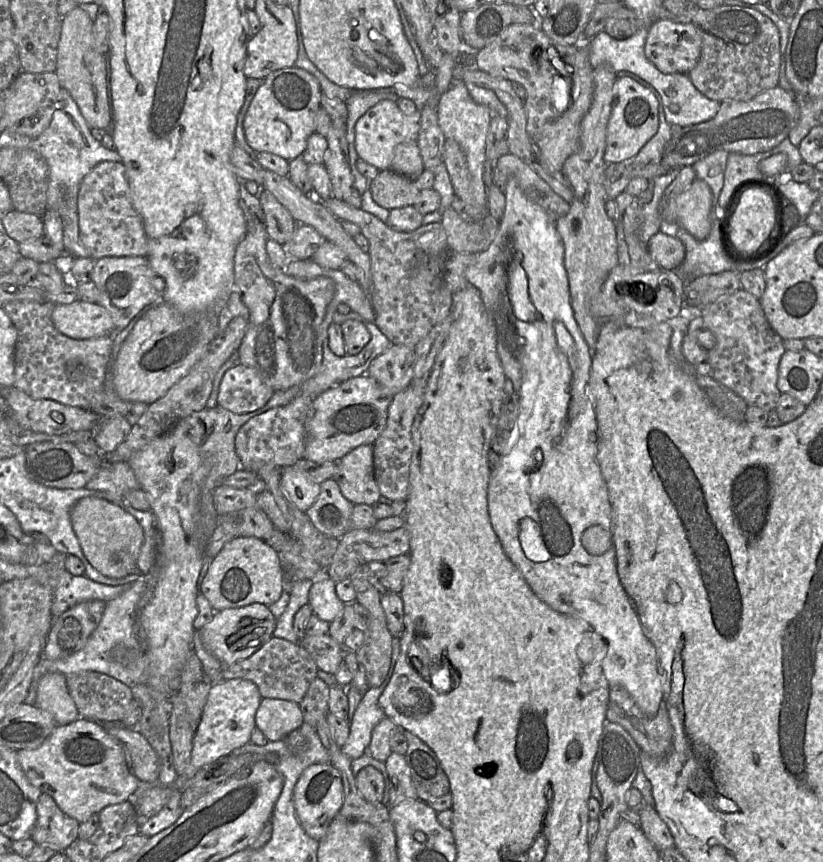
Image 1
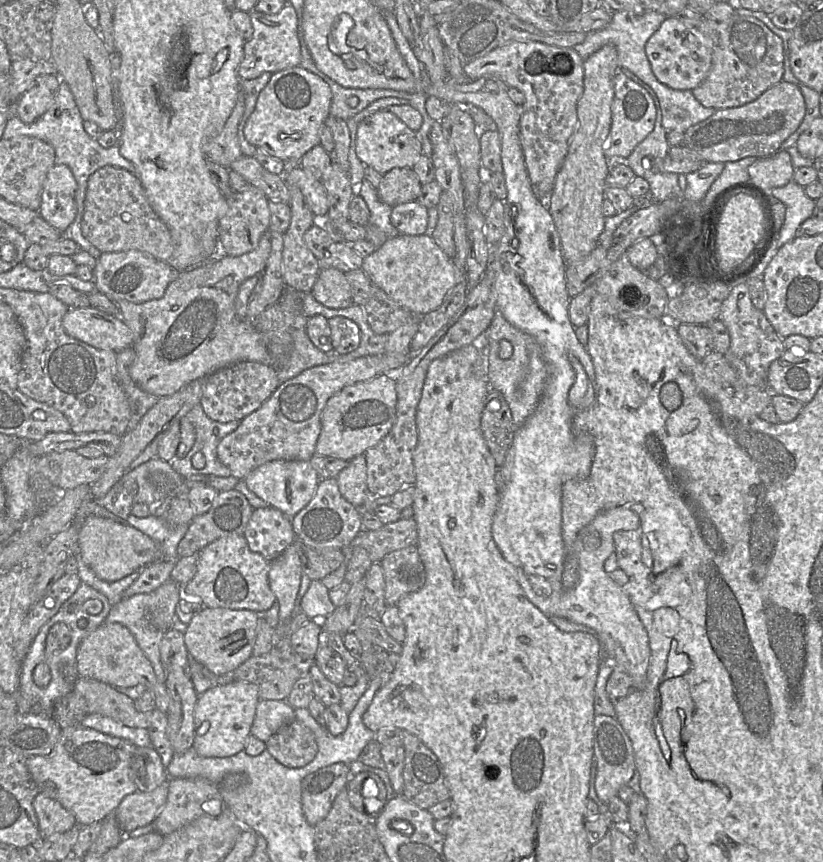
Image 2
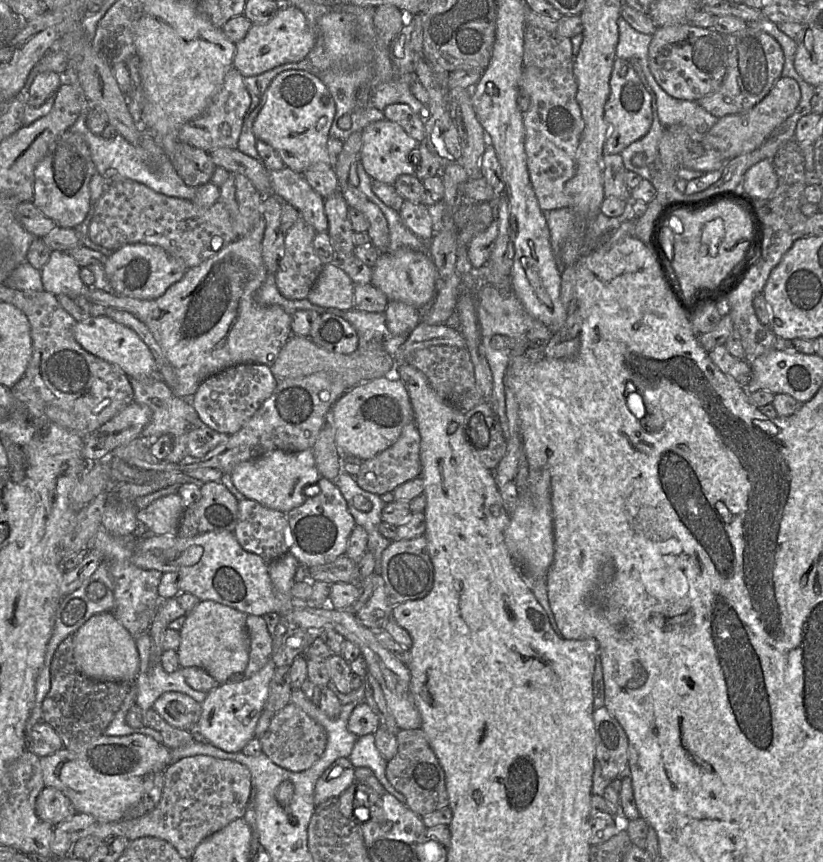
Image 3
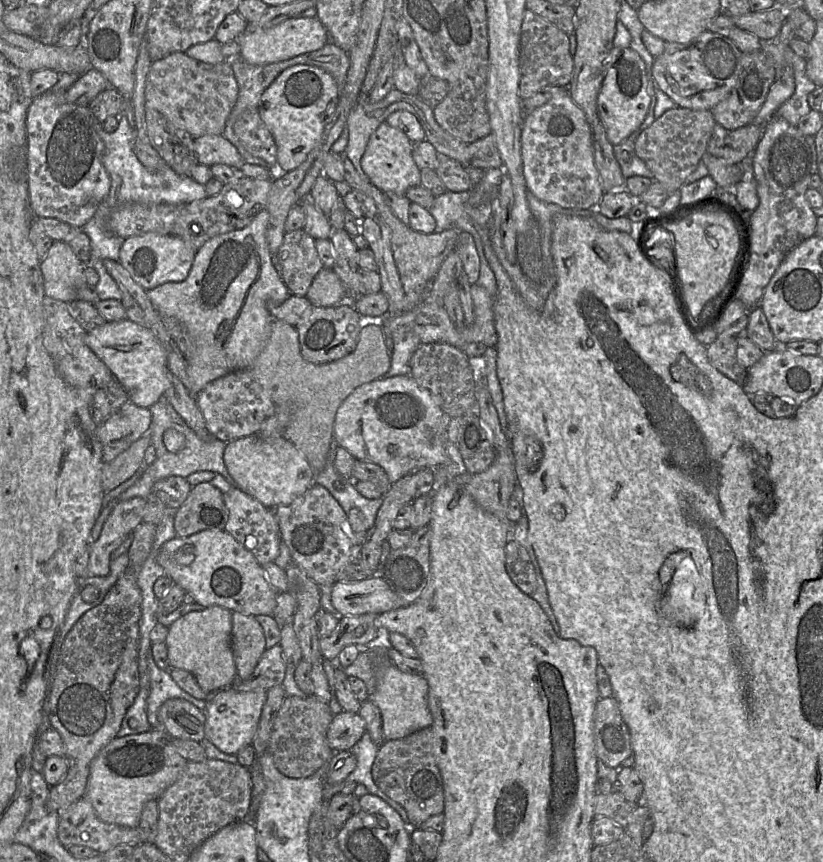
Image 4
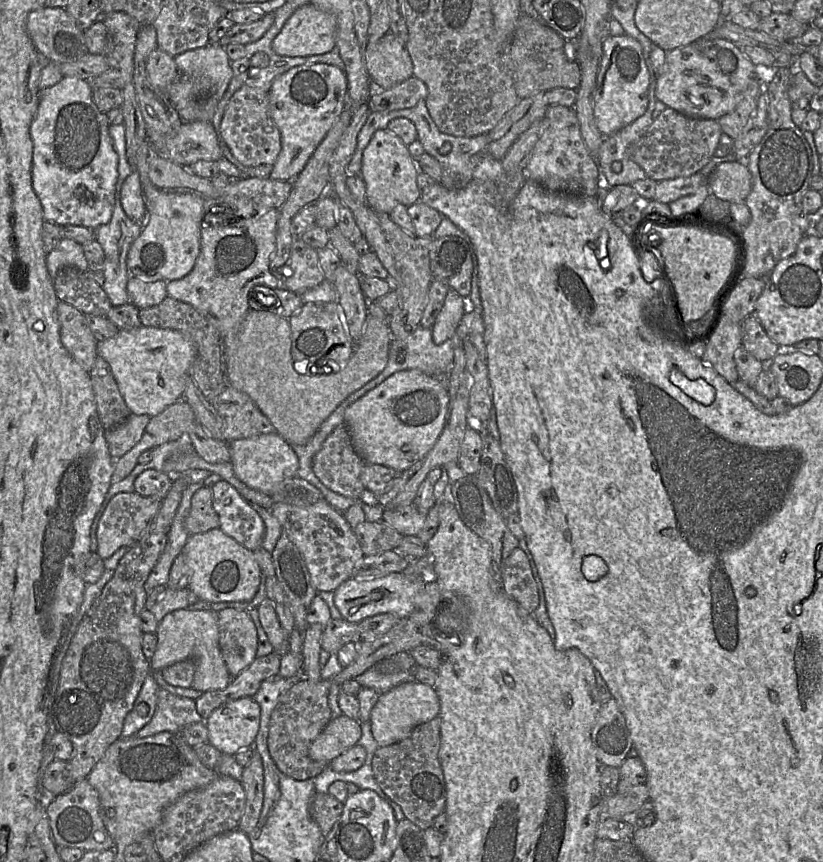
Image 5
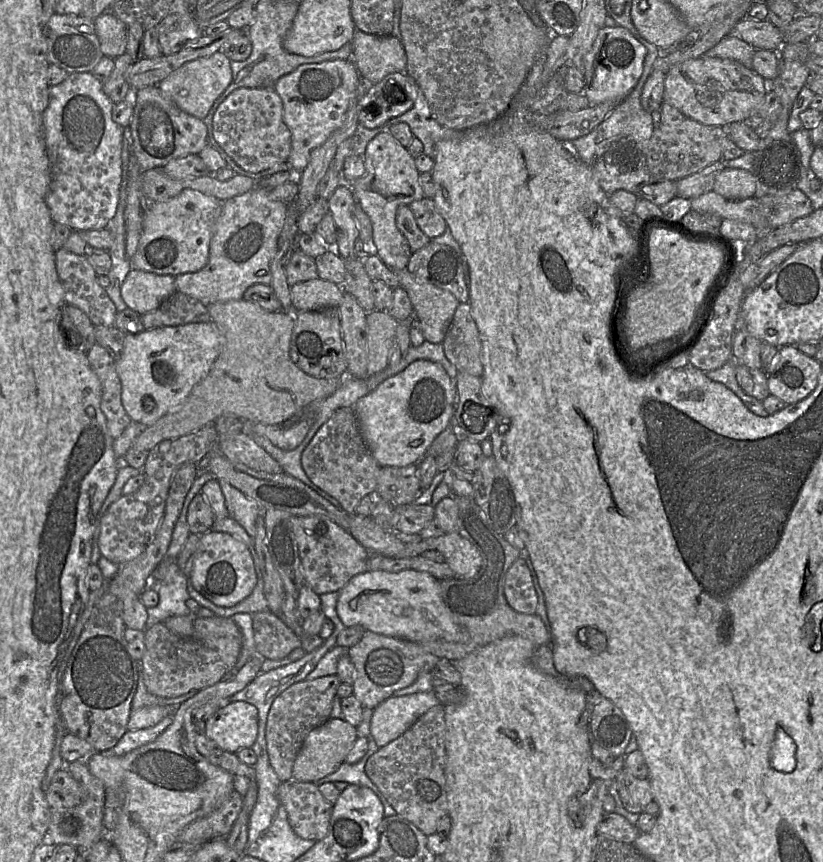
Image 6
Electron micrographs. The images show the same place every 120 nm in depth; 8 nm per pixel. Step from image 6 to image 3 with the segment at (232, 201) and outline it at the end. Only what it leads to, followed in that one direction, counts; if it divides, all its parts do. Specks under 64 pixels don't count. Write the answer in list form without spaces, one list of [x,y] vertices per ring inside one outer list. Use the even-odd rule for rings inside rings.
[[[262,216],[246,236],[234,240],[201,264],[189,268],[179,281],[172,284],[162,296],[156,299],[138,299],[108,293],[94,287],[89,289],[85,297],[91,302],[100,303],[106,307],[125,310],[141,320],[160,344],[175,370],[178,384],[173,390],[174,395],[191,400],[202,381],[232,366],[258,363],[270,367],[293,334],[291,315],[278,305],[260,305],[254,298],[256,291],[268,275],[262,258],[265,227],[266,221]]]

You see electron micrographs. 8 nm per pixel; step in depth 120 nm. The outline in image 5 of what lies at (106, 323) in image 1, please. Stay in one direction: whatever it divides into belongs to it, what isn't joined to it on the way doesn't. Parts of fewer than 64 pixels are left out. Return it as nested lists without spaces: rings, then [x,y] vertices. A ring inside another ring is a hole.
[[[139,325],[97,342],[97,354],[109,364],[130,412],[153,417],[183,399],[195,345],[179,331]]]

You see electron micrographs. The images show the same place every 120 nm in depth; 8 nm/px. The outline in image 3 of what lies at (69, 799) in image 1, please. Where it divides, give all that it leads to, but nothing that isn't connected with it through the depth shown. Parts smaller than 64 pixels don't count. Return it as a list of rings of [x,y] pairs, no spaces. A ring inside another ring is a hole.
[[[144,734],[127,736],[102,735],[78,750],[65,747],[41,758],[42,776],[45,787],[60,790],[72,802],[75,810],[99,820],[116,822],[123,819],[126,811],[142,800],[145,778],[156,772],[165,771],[171,764],[170,749]]]

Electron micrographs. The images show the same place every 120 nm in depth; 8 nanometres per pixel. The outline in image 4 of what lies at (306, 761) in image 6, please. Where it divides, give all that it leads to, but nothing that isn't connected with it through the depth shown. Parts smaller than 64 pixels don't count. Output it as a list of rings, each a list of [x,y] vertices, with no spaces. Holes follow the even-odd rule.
[[[342,711],[333,716],[327,730],[327,743],[333,752],[350,750],[366,732],[366,722],[359,713]]]

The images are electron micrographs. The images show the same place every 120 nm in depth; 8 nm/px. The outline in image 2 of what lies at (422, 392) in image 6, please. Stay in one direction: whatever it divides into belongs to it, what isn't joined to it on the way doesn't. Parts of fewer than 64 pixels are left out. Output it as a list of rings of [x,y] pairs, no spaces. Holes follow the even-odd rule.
[[[379,375],[348,385],[331,396],[320,415],[321,430],[315,455],[350,461],[377,445],[390,431],[396,414],[396,378]]]

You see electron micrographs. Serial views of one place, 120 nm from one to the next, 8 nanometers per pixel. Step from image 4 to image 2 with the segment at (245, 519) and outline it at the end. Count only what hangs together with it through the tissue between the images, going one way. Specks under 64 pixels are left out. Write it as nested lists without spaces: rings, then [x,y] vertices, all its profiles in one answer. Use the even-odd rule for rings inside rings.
[[[271,506],[253,510],[243,535],[249,548],[270,563],[296,540],[291,518]]]

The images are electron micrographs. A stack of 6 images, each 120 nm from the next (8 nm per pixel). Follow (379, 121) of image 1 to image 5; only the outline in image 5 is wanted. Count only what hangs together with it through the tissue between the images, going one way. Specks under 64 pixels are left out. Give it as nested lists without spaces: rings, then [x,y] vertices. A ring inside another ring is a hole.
[[[388,128],[375,131],[362,157],[360,175],[366,186],[366,203],[376,213],[386,213],[389,215],[398,204],[403,204],[408,207],[419,202],[421,190],[417,184],[418,172],[419,169],[408,150],[408,145],[406,145],[400,137],[391,132]]]

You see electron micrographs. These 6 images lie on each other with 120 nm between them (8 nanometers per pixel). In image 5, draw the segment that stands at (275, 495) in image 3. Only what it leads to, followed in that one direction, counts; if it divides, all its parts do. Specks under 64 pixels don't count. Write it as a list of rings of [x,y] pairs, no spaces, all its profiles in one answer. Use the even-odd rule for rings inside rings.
[[[277,432],[251,438],[235,439],[228,443],[230,463],[237,478],[248,487],[271,496],[279,485],[297,476],[299,459],[292,446]]]

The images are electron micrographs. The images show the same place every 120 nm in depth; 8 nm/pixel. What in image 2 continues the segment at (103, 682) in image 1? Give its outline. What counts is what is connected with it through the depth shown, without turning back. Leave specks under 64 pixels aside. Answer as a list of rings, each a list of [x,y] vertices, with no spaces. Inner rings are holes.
[[[79,677],[75,691],[85,698],[89,714],[107,716],[132,728],[148,729],[150,726],[151,712],[139,712],[130,697],[109,684]]]

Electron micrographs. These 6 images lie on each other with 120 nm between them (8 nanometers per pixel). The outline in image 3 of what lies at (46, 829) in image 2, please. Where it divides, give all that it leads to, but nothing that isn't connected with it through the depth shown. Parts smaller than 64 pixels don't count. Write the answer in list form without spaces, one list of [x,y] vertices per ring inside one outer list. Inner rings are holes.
[[[44,787],[36,800],[35,810],[41,820],[54,826],[77,812],[70,799],[53,787]]]

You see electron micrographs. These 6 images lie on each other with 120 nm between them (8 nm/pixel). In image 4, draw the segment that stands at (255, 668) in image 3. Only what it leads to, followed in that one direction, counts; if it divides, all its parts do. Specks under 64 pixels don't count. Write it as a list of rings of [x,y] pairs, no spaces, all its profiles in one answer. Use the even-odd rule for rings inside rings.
[[[232,612],[231,648],[240,680],[254,671],[266,650],[265,635],[255,616]]]

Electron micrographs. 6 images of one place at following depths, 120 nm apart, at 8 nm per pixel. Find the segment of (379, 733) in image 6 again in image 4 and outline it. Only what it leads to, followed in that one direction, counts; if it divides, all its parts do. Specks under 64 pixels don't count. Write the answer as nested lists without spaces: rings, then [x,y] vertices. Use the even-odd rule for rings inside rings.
[[[385,641],[376,643],[372,646],[365,646],[362,649],[367,649],[375,652],[375,678],[376,689],[371,694],[370,699],[379,708],[382,717],[382,729],[385,741],[397,740],[404,738],[421,729],[431,727],[433,723],[432,714],[428,706],[428,682],[423,675],[414,675],[401,671],[391,660],[388,655],[388,645]]]

